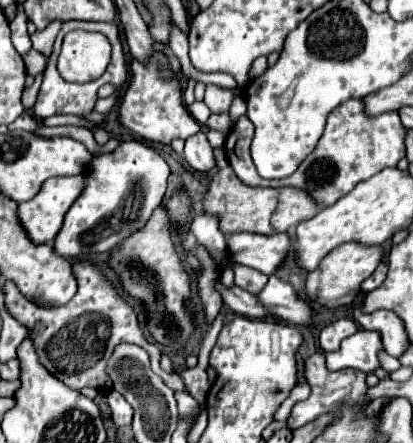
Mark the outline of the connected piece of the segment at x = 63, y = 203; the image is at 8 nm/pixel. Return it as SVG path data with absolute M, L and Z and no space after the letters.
M83 175L51 177L31 201L19 203L19 221L35 243L51 243L55 239L55 233L59 233L59 229L63 225L65 213L69 211L73 201L81 195L83 187L85 187L85 177Z

